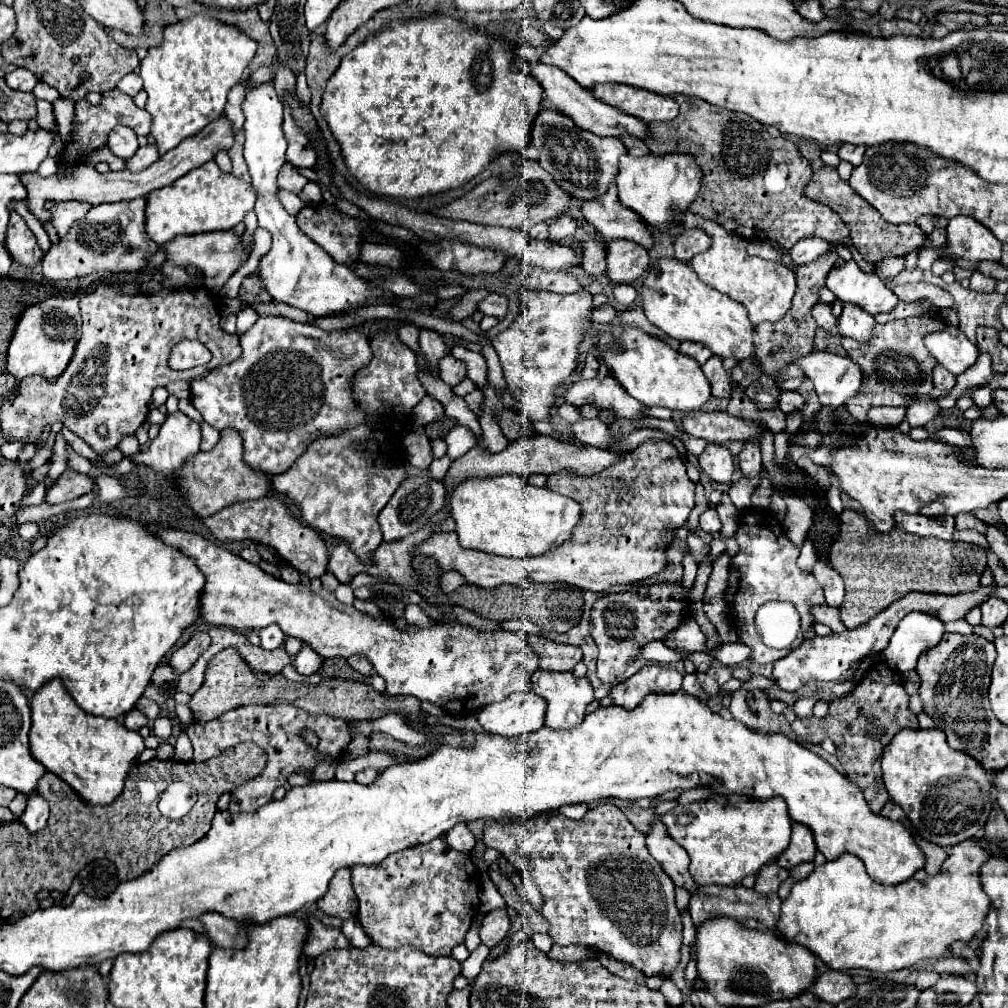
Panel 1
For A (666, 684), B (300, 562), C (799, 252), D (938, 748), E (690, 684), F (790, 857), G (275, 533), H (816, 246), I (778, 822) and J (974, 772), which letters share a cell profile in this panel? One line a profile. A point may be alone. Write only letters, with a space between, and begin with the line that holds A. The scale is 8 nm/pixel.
A
B G
C H
D J
E
F
I

